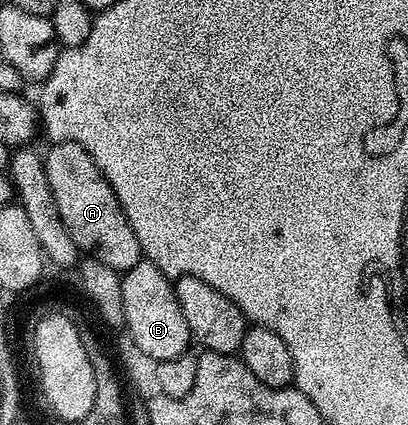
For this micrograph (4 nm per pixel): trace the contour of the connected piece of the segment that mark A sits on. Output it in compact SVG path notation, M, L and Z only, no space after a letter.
M56 142L50 148L52 150L49 152L46 151L43 160L45 164L45 176L49 176L49 189L53 191L53 200L57 200L57 212L61 212L61 220L65 224L65 228L69 228L69 236L73 236L73 240L79 245L79 249L84 255L101 260L101 264L109 264L109 268L120 272L125 272L129 268L133 268L133 264L137 264L143 258L143 250L137 244L137 236L133 236L133 228L129 228L129 220L125 216L125 212L121 208L121 204L117 200L113 188L109 184L109 180L105 180L101 168L97 168L93 156L89 156L89 152L85 152L85 148L81 148L81 144L77 144L76 142Z

